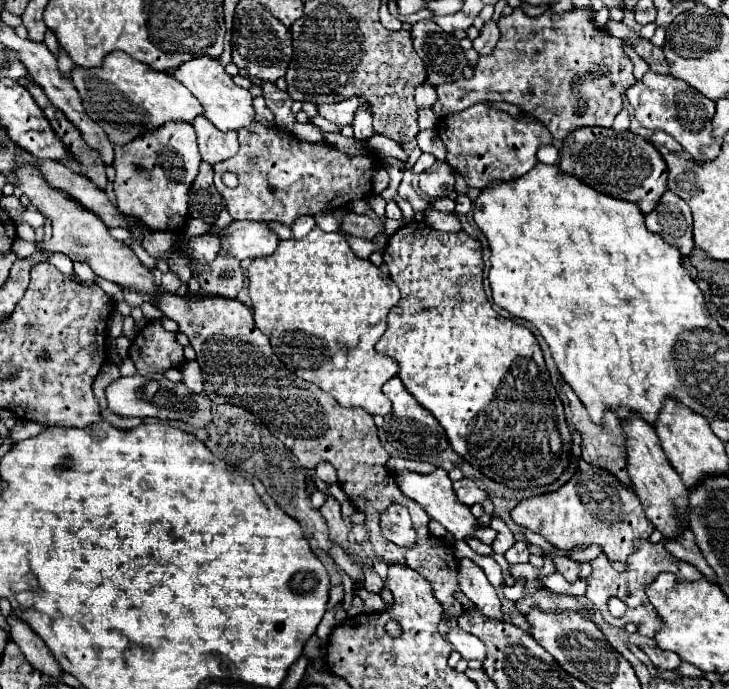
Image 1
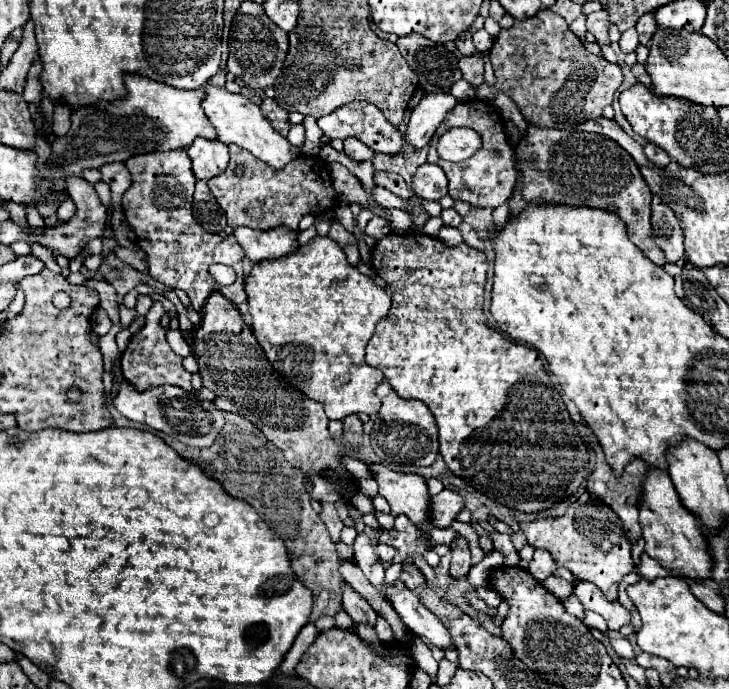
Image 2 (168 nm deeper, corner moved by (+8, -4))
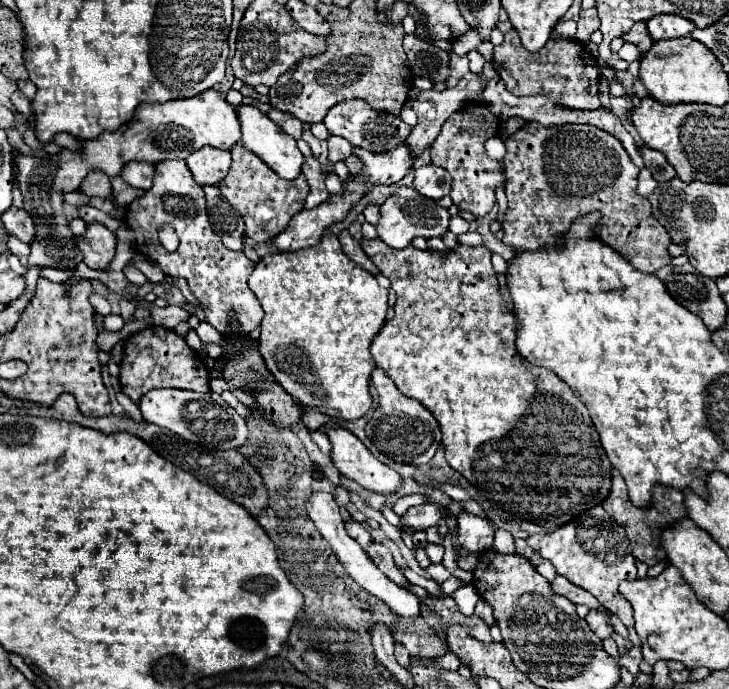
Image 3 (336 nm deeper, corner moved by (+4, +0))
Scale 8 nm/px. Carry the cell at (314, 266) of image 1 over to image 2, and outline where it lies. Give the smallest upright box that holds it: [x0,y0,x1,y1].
[244,236,392,420]

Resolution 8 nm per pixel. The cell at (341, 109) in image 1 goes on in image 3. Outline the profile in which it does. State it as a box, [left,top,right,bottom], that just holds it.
[324,100,412,154]

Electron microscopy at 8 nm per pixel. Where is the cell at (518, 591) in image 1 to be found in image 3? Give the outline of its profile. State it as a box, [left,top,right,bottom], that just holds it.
[474,600,494,626]

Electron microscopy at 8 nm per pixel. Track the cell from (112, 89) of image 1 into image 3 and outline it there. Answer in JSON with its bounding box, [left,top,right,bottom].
[14,90,240,270]

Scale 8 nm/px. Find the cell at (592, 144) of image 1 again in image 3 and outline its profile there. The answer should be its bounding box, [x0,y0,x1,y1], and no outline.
[502,122,672,274]

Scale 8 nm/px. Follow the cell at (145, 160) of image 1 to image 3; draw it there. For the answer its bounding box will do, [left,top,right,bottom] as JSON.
[126,160,264,336]

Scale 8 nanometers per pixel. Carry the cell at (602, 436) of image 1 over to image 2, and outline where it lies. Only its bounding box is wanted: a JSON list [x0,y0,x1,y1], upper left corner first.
[576,422,646,542]

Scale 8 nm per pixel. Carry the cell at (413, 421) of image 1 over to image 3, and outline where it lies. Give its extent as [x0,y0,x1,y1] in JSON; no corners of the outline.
[366,368,440,466]

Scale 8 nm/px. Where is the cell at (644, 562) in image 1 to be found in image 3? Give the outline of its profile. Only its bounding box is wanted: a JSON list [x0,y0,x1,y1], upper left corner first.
[584,610,612,640]

